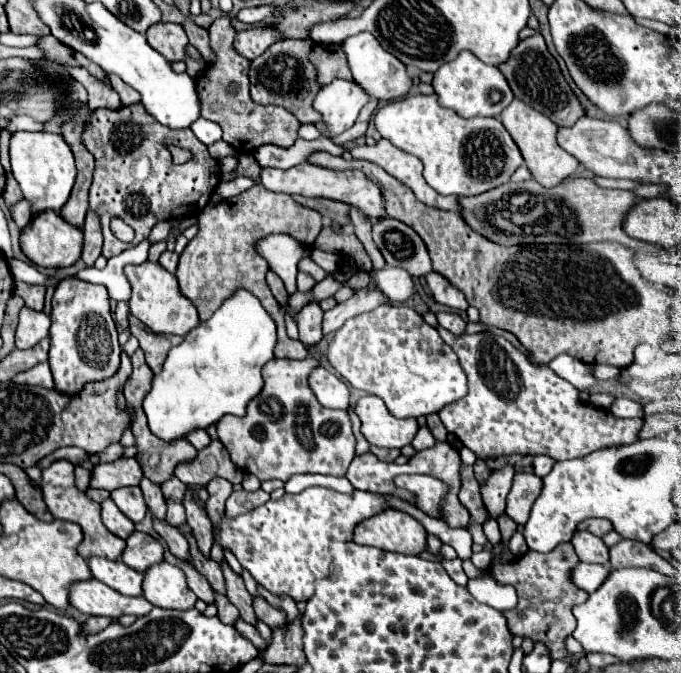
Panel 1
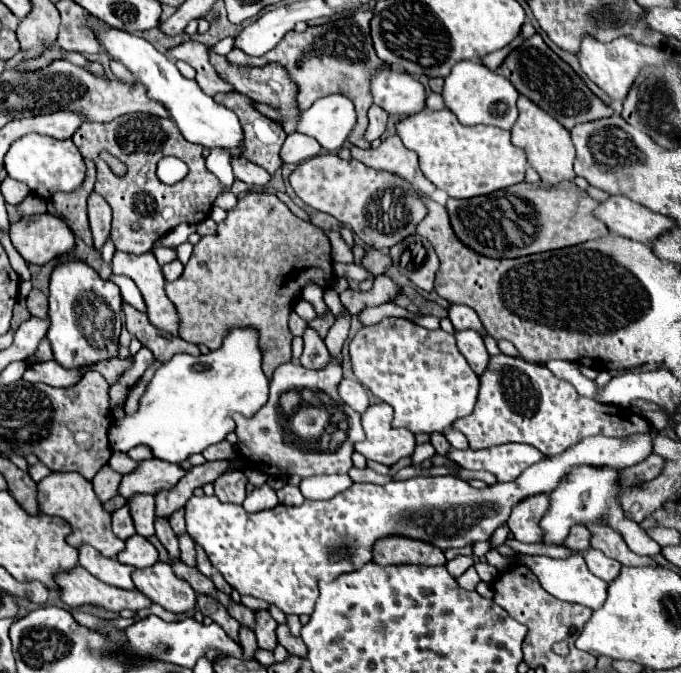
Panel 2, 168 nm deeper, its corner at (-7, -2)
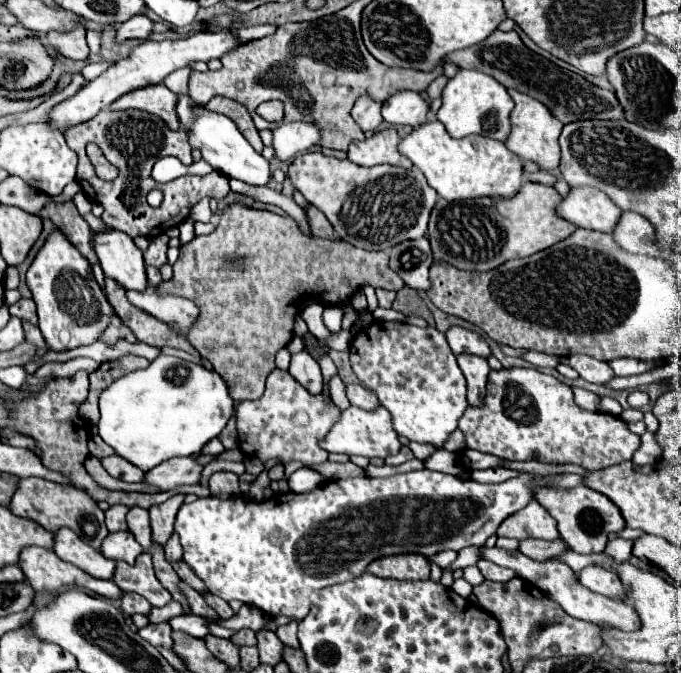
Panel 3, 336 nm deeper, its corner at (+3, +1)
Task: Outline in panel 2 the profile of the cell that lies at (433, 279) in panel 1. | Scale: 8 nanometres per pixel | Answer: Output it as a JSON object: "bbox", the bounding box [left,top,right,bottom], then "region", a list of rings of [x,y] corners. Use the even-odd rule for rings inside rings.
{"bbox":[448,306,486,338],"region":[[[450,306],[448,318],[450,318],[456,332],[460,332],[460,330],[476,330],[482,338],[486,336],[486,328],[482,326],[478,314],[474,314],[474,310],[468,308],[468,306]]]}

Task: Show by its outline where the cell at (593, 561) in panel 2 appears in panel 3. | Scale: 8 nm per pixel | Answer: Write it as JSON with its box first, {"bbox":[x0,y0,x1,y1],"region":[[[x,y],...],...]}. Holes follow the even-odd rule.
{"bbox":[580,565,624,599],"region":[[[588,565],[584,567],[580,573],[580,583],[588,589],[592,589],[594,593],[602,593],[614,599],[624,599],[624,587],[618,579],[616,573],[600,567],[600,565]]]}

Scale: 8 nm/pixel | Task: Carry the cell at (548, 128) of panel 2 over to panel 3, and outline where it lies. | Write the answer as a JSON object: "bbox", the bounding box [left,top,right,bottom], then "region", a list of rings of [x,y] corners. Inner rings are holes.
{"bbox":[506,89,562,171],"region":[[[516,89],[508,91],[510,97],[514,99],[514,109],[510,113],[510,135],[506,137],[506,147],[516,153],[522,161],[534,161],[538,163],[540,169],[544,171],[554,171],[560,165],[560,147],[558,147],[558,137],[562,131],[562,123],[552,117],[552,113],[536,99],[530,95],[524,95]]]}

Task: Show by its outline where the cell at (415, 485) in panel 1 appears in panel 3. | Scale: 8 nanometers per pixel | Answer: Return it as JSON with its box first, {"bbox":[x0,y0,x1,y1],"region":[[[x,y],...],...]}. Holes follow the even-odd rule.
{"bbox":[176,469,544,621],"region":[[[422,469],[422,471],[412,471],[412,473],[402,473],[402,475],[394,475],[394,477],[386,477],[386,479],[372,479],[372,477],[354,477],[354,479],[332,479],[328,481],[328,485],[322,485],[310,493],[276,493],[272,495],[270,499],[266,501],[260,501],[260,503],[254,503],[254,501],[248,501],[244,497],[234,497],[234,499],[218,499],[218,497],[198,497],[196,501],[192,503],[182,503],[182,507],[178,509],[178,515],[176,515],[176,533],[180,535],[180,543],[184,547],[184,561],[196,571],[196,575],[206,583],[206,587],[210,589],[210,593],[214,595],[220,595],[224,601],[240,601],[240,603],[248,603],[248,605],[254,605],[258,607],[260,611],[268,613],[268,615],[286,615],[290,619],[298,619],[302,621],[306,615],[308,615],[308,609],[310,609],[310,601],[308,601],[308,595],[314,591],[314,589],[322,589],[322,587],[330,587],[330,585],[336,585],[336,583],[344,583],[344,581],[352,581],[352,577],[358,577],[360,573],[366,571],[368,563],[378,559],[378,557],[386,557],[386,555],[398,555],[398,553],[420,553],[420,555],[426,555],[426,557],[432,557],[440,551],[446,551],[446,549],[454,549],[454,551],[460,551],[468,545],[484,545],[486,539],[490,535],[496,533],[498,525],[512,513],[520,511],[524,505],[528,505],[534,495],[536,495],[536,489],[538,487],[544,487],[544,485],[538,485],[538,481],[544,479],[544,475],[536,475],[536,473],[520,473],[518,477],[514,479],[508,479],[508,481],[502,481],[502,483],[490,483],[490,485],[480,485],[472,479],[466,479],[466,481],[460,481],[458,477],[454,475],[448,475],[448,473],[440,473],[440,471],[430,471],[430,469]]]}

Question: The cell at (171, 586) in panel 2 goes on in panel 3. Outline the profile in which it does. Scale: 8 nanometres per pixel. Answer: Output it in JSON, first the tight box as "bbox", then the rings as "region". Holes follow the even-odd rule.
{"bbox":[114,553,172,607],"region":[[[150,553],[138,555],[134,565],[120,561],[114,571],[114,583],[122,591],[134,591],[134,593],[146,597],[152,607],[164,607],[166,603],[172,601],[172,593],[168,589],[164,589],[160,585],[160,581],[156,581]]]}

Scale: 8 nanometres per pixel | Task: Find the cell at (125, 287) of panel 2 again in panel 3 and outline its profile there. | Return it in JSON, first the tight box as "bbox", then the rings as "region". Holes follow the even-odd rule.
{"bbox":[126,289,198,333],"region":[[[146,289],[144,293],[138,291],[126,291],[126,297],[132,305],[138,309],[154,315],[156,319],[164,323],[174,323],[182,333],[188,331],[188,327],[196,321],[198,317],[198,307],[182,297],[174,295],[158,295],[152,289]]]}

